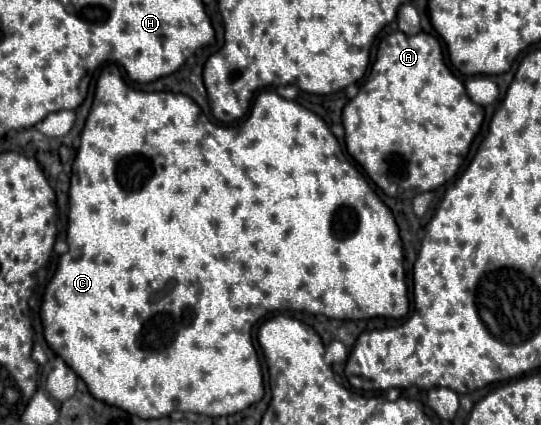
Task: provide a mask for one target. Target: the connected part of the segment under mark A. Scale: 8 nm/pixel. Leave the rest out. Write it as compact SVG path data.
M393 32L381 38L369 78L361 86L359 94L343 108L345 144L349 156L387 196L401 200L415 198L417 194L431 192L449 182L465 162L481 122L483 106L475 104L467 96L463 82L457 80L445 66L439 40L425 32L415 36Z

